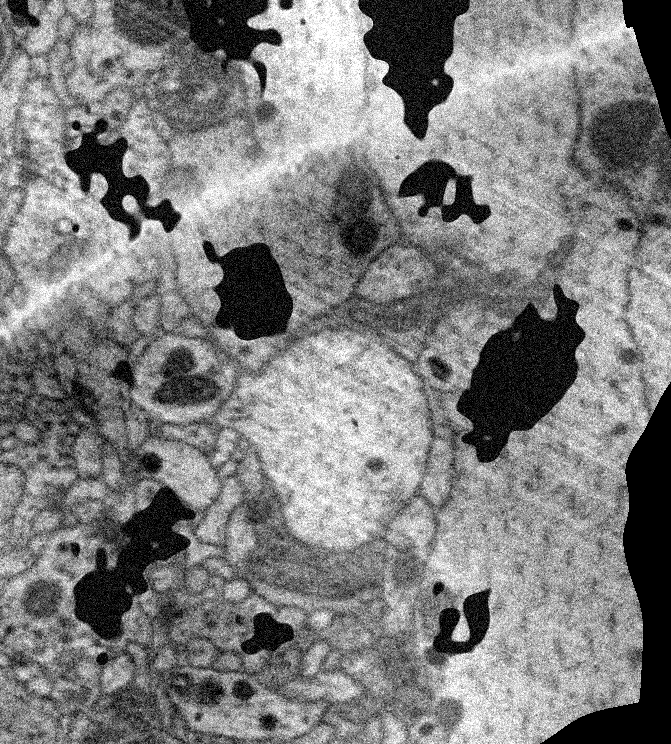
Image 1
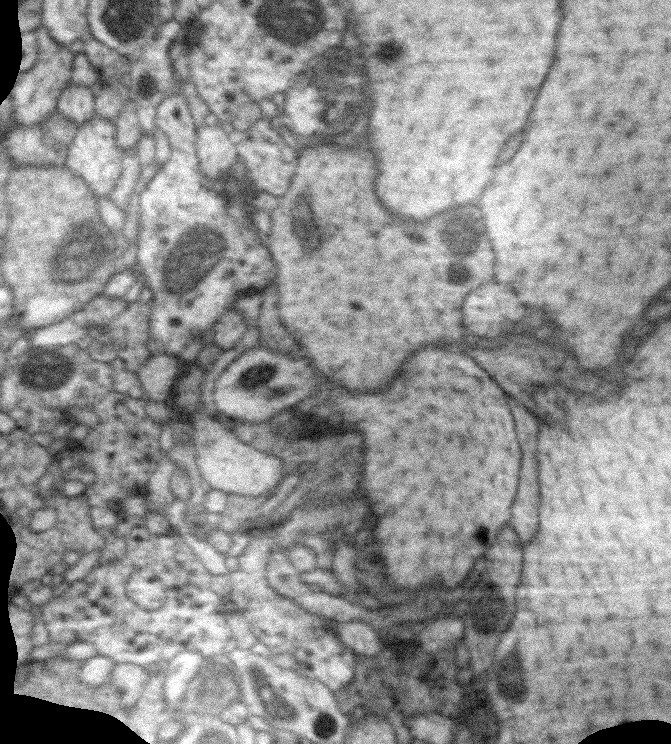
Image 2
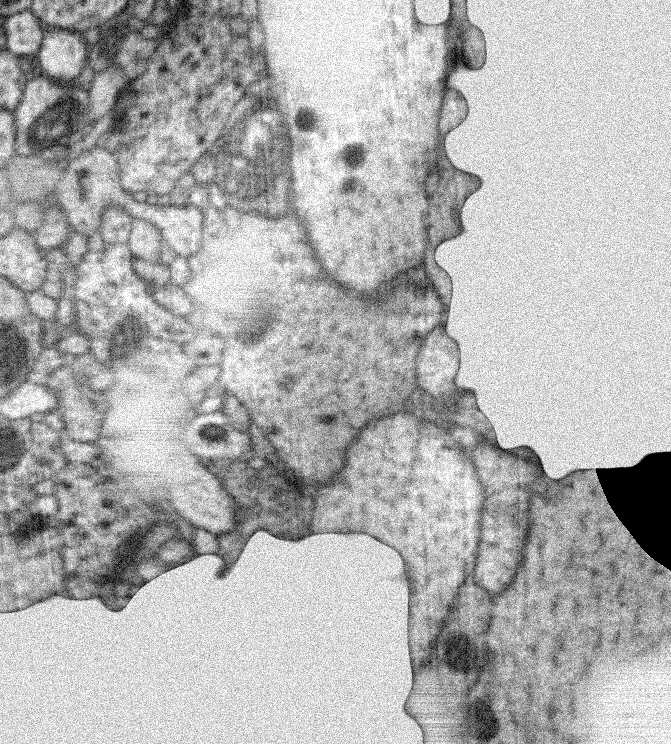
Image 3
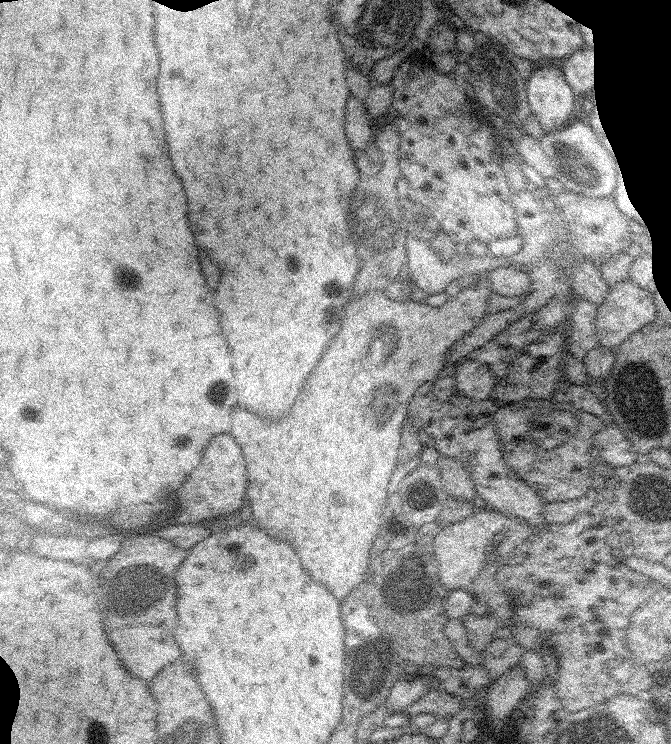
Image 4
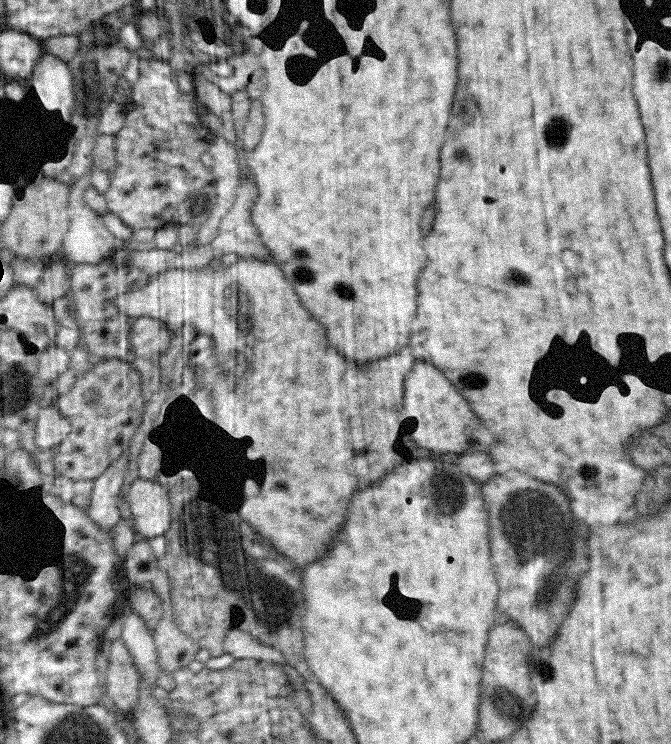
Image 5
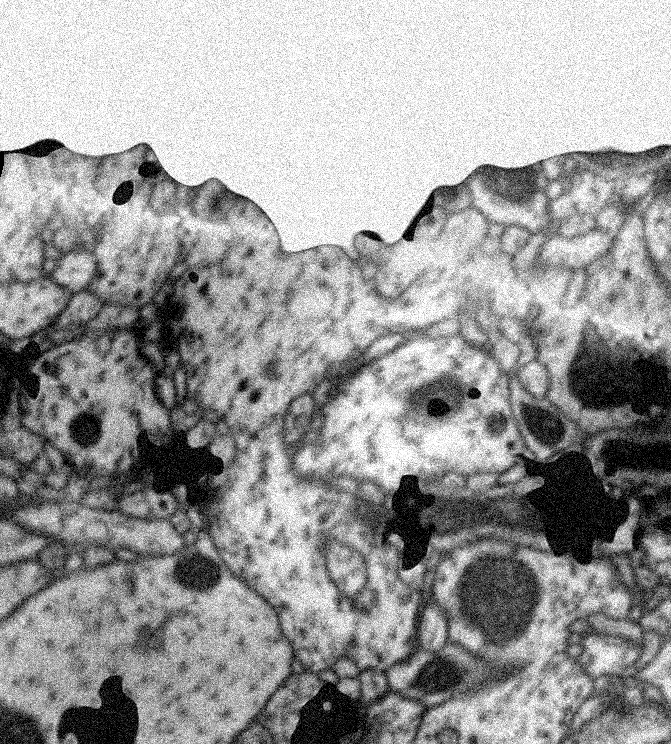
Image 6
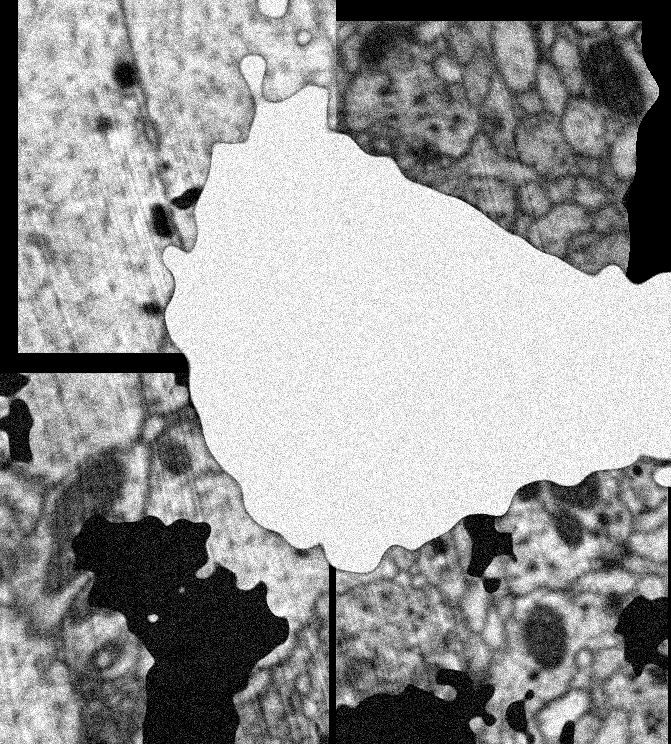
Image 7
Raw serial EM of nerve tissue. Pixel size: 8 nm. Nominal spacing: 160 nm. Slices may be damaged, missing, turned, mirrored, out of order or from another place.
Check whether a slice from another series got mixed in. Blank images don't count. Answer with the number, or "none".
6

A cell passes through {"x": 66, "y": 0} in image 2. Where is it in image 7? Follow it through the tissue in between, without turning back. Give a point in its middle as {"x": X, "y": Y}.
{"x": 583, "y": 125}

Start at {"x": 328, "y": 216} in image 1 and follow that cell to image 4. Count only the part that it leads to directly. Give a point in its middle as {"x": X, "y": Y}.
{"x": 322, "y": 480}

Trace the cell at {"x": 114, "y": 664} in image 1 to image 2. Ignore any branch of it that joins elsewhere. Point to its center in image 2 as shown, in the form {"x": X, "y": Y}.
{"x": 180, "y": 670}

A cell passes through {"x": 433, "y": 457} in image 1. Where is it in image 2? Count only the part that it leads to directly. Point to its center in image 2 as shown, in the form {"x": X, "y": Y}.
{"x": 525, "y": 517}

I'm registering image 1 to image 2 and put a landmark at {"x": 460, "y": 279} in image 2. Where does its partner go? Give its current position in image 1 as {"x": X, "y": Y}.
{"x": 355, "y": 257}

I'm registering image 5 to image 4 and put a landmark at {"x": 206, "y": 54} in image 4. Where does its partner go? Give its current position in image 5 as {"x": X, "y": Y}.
{"x": 404, "y": 18}

